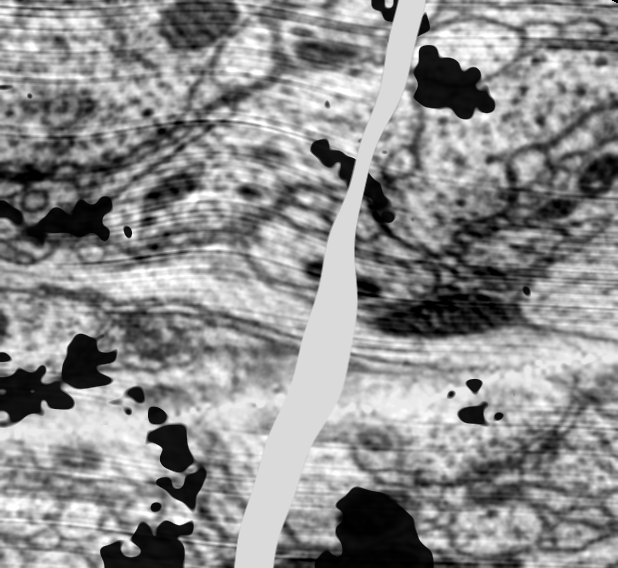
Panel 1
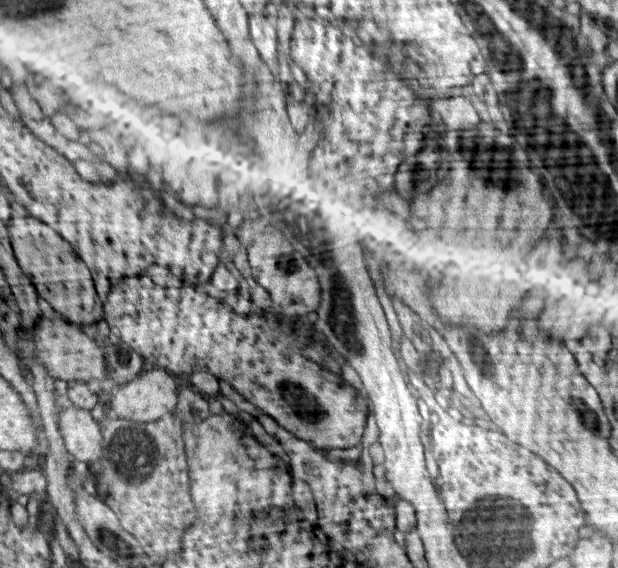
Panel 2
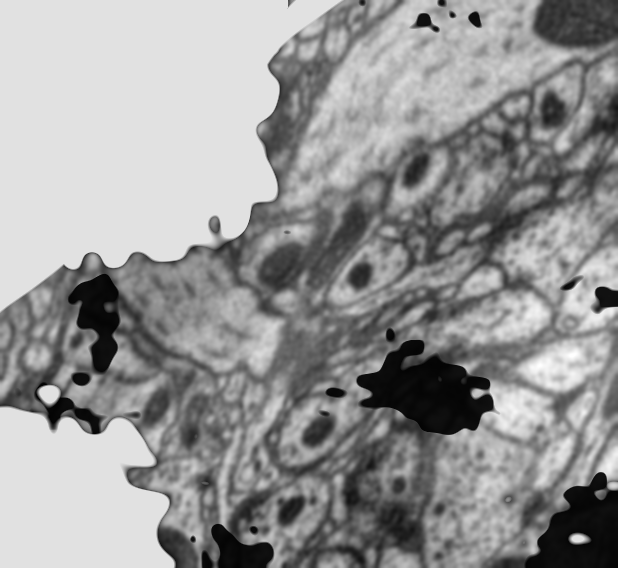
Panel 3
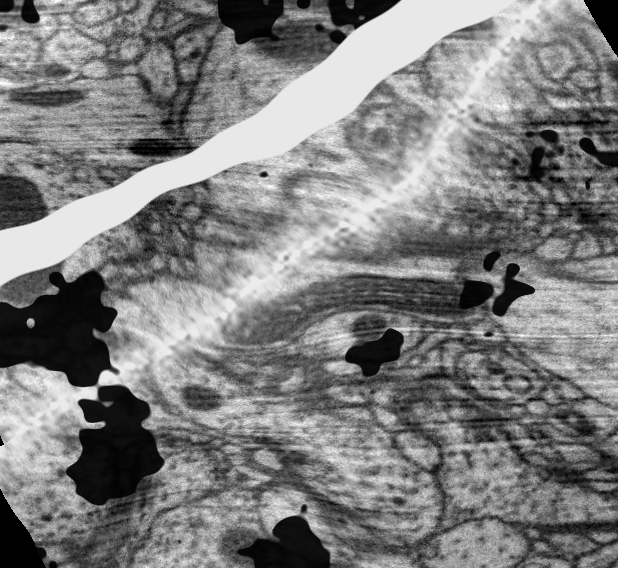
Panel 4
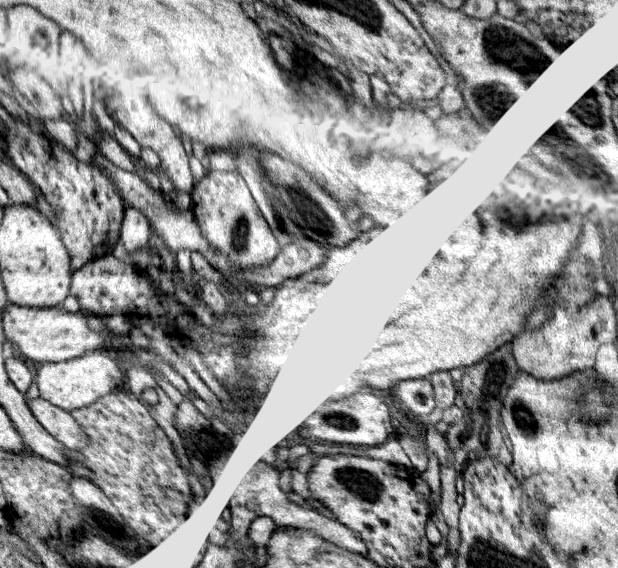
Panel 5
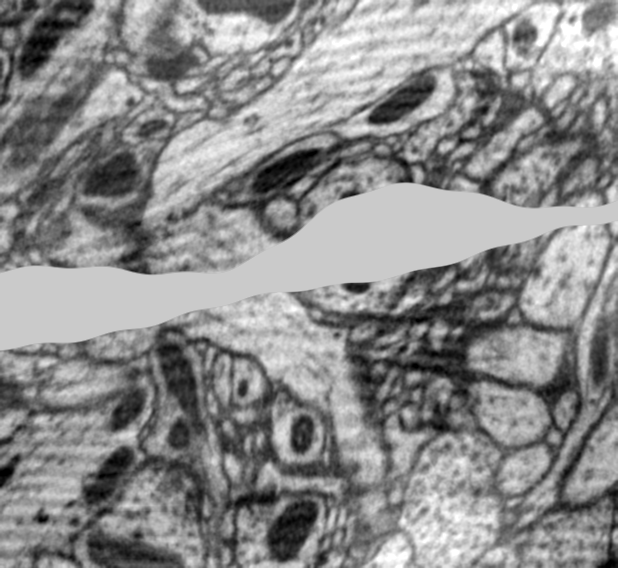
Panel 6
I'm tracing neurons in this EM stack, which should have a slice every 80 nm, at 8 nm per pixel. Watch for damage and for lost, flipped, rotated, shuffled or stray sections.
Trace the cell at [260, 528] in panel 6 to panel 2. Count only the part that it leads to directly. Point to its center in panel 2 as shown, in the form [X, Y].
[337, 485]

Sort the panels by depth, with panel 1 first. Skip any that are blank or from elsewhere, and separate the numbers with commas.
1, 2, 4, 3, 5, 6

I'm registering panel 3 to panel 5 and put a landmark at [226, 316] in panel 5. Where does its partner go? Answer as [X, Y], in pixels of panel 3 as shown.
[366, 341]

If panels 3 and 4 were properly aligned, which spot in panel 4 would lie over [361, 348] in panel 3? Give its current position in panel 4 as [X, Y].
[279, 394]

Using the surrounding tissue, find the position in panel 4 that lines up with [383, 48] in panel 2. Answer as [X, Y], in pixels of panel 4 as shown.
[483, 132]

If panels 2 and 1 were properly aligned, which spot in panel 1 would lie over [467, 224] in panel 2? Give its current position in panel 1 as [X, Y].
[316, 470]

